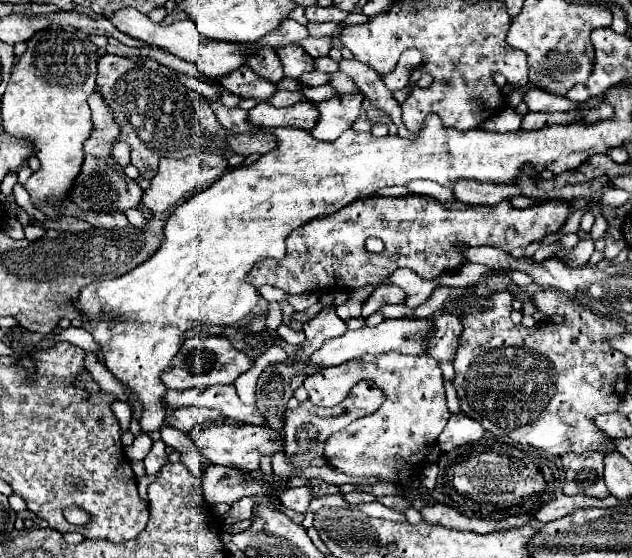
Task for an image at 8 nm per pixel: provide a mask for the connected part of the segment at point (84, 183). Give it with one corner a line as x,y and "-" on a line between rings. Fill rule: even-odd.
95,91
89,97
89,107
93,113
93,131
91,137
85,141
85,161
81,167
81,173
77,175
77,179
73,181
73,187
67,193
67,199
71,203
75,203
81,211
95,211
95,213
103,213
103,211
127,211
127,209
135,209
141,203
143,197
143,189
125,175
123,167
111,157
111,147
119,141
121,135
121,127
115,123
113,111
111,107
107,107
103,95
99,91

